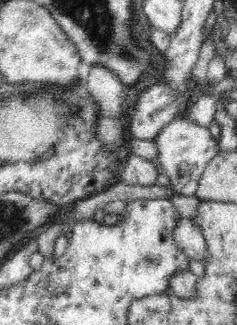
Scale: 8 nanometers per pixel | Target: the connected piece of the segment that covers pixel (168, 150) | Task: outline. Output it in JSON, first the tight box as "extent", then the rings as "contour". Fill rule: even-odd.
{"extent":[153,119,219,196],"contour":[[[173,119],[159,130],[153,140],[157,143],[157,159],[161,169],[167,173],[170,186],[175,192],[186,196],[196,194],[200,176],[210,160],[219,153],[219,141],[211,135],[208,128],[199,126],[191,119]]]}

